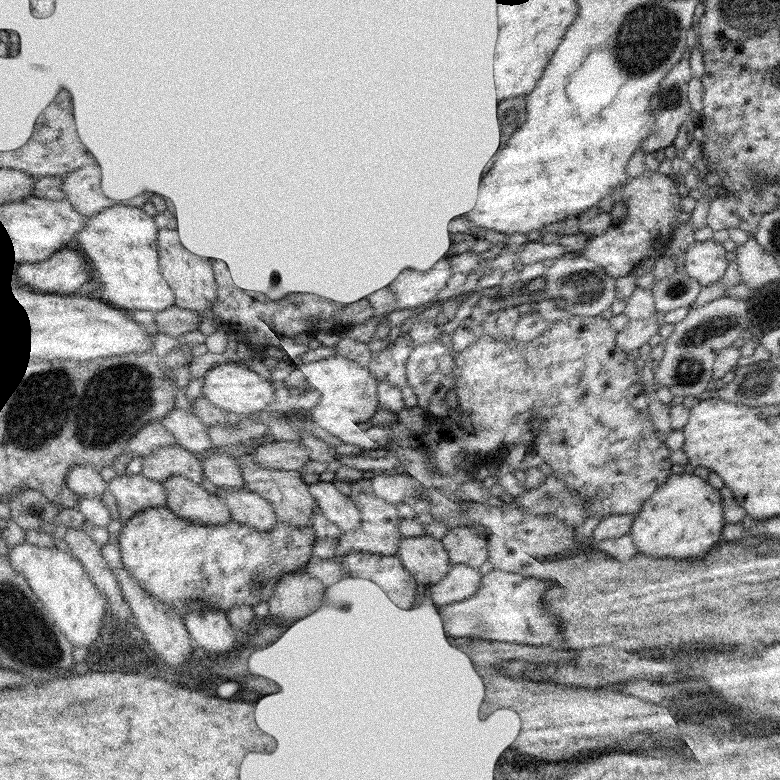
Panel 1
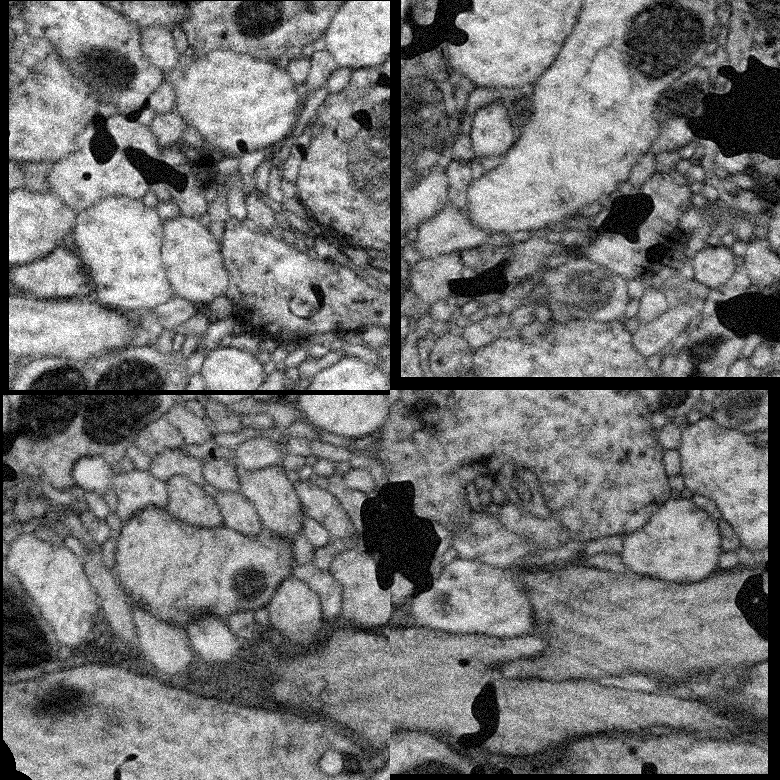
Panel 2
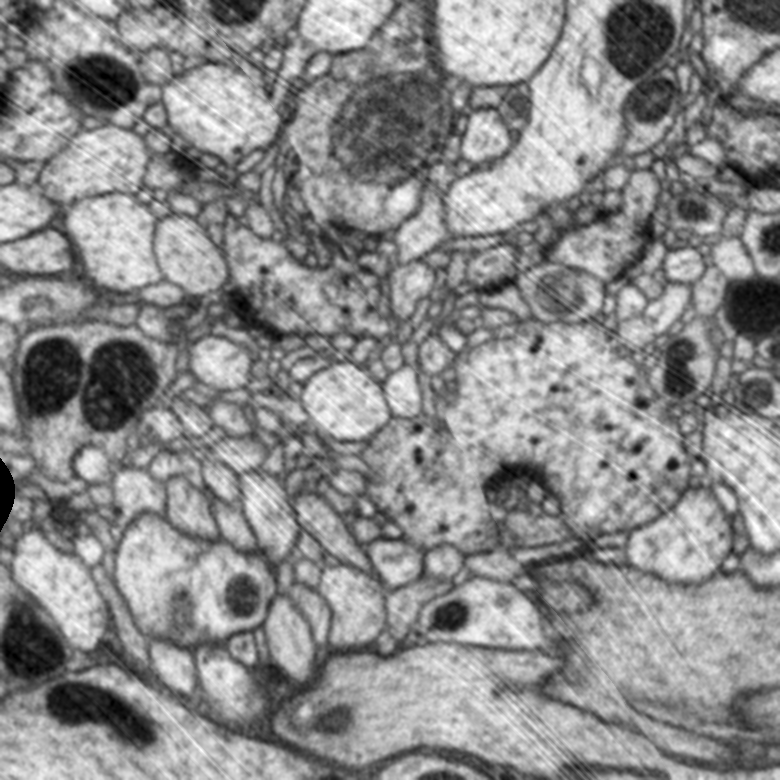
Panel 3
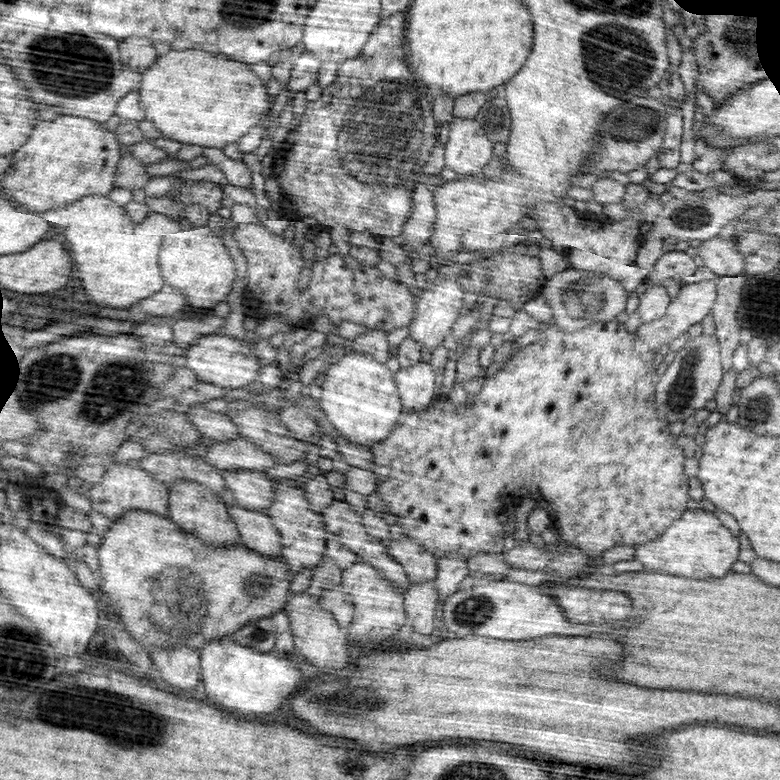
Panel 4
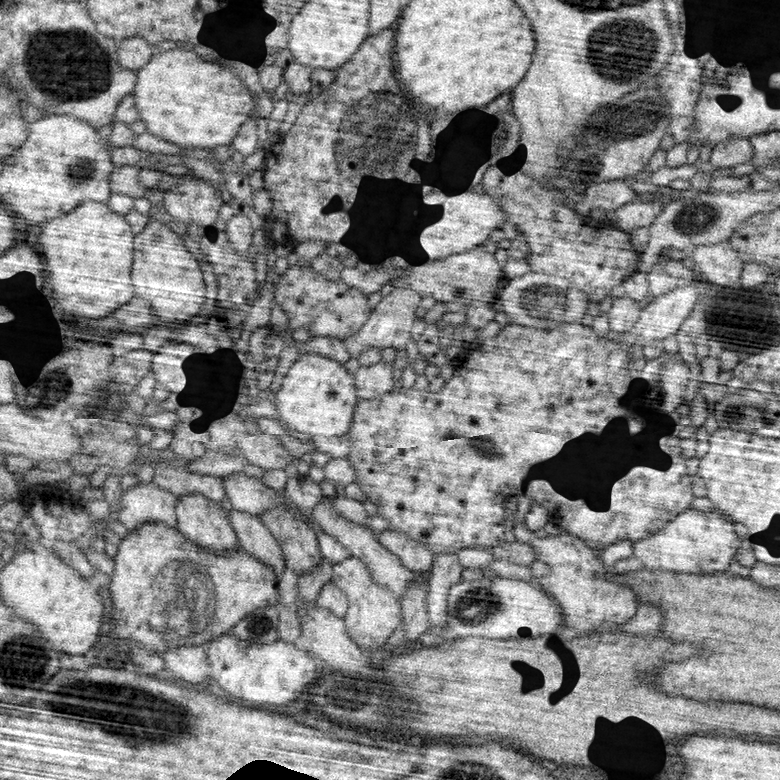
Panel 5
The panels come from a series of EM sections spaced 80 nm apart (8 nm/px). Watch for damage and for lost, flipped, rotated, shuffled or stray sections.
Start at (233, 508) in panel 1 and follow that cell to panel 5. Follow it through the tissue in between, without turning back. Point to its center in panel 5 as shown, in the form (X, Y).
(254, 538)

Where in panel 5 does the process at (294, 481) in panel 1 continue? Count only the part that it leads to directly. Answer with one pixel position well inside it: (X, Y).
(299, 543)

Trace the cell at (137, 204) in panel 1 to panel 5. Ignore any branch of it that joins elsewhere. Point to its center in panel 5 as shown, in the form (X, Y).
(65, 161)

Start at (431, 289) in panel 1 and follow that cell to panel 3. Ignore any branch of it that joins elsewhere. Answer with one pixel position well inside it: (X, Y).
(408, 285)

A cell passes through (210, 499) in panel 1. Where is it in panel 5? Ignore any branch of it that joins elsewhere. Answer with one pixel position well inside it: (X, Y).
(202, 521)

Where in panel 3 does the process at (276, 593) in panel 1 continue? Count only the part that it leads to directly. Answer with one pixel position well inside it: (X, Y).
(288, 638)

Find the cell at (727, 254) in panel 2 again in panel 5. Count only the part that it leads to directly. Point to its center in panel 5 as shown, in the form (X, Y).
(663, 278)

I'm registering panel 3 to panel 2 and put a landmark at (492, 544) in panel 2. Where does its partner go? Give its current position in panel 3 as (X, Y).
(511, 562)

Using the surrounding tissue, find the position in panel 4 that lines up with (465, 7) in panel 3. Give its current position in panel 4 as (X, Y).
(442, 12)

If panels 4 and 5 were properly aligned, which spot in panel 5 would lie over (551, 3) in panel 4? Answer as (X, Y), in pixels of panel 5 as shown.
(558, 7)

